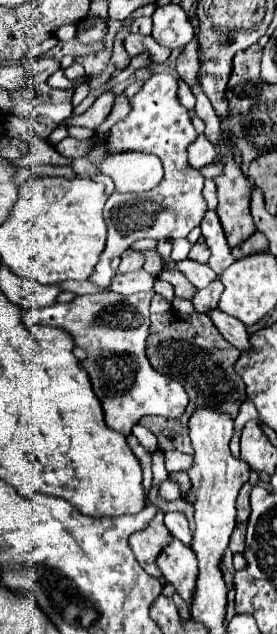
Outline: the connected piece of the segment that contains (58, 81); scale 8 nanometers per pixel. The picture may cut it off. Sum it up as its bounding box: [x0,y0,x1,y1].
[49,71,91,89]

